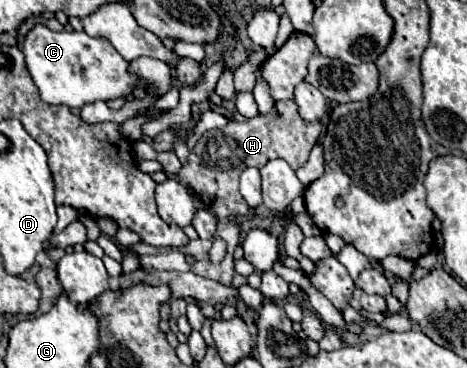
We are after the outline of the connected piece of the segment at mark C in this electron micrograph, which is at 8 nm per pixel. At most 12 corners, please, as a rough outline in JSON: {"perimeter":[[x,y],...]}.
{"perimeter":[[36,24],[22,46],[48,104],[154,88],[106,38]]}

